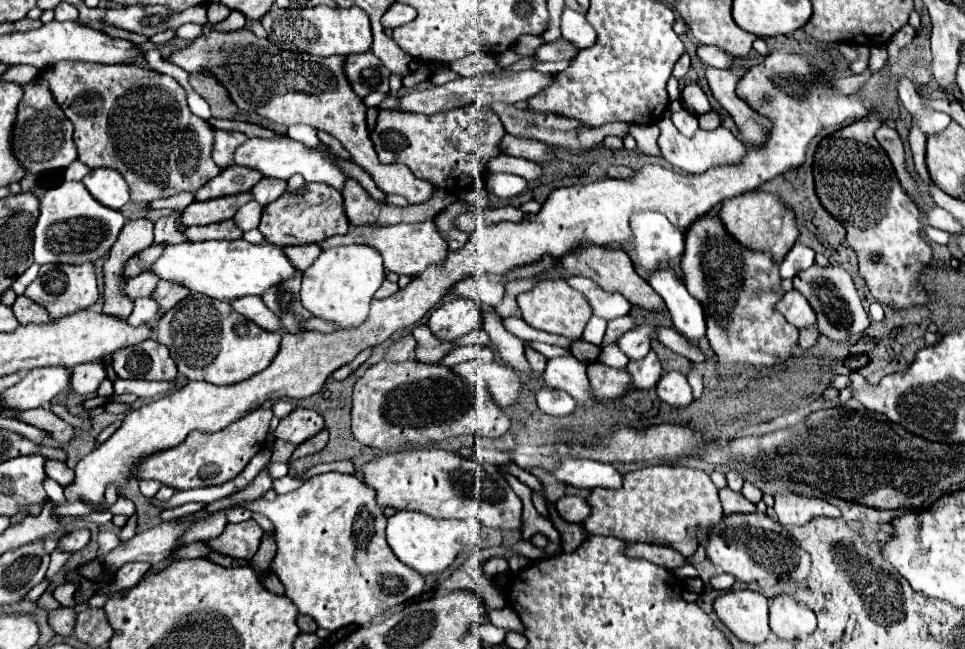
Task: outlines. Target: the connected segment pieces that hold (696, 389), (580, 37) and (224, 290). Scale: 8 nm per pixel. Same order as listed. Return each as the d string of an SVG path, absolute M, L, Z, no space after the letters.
M697 365L693 367L693 371L687 377L689 377L689 385L691 385L691 391L693 391L693 397L699 399L703 394L703 383L701 383L701 373L699 373Z
M565 9L565 11L563 11L561 31L563 31L563 37L565 37L567 41L575 43L579 49L591 47L591 45L597 41L595 29L587 23L585 15L581 15L581 13L577 13L577 11L571 11L571 9Z
M239 239L169 245L165 247L163 255L151 265L151 273L163 281L179 283L193 293L231 301L245 295L263 295L267 287L289 279L295 273L295 267L289 263L281 247L275 247L267 241L261 245L253 245L245 239Z

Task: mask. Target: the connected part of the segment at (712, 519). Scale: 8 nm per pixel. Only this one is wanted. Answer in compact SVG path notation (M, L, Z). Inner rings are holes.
M657 465L657 467L645 467L637 469L625 475L623 487L619 491L611 489L593 489L587 497L587 503L591 507L589 517L581 523L583 529L589 535L611 535L623 541L641 541L641 543L659 543L673 547L683 557L689 557L695 553L699 543L707 539L709 527L719 523L723 519L723 509L719 501L719 491L709 479L705 471L689 469L689 467L673 467L673 465Z

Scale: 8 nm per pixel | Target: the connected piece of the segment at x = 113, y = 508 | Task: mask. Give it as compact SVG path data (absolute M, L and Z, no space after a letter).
M119 497L113 505L95 505L95 509L103 509L103 511L109 511L109 513L123 513L123 515L127 515L127 517L131 517L131 515L135 515L137 513L137 507L133 505L133 501L129 501L127 497Z

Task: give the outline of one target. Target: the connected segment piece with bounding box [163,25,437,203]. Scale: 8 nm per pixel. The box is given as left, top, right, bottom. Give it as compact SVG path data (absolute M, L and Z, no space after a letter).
M205 25L197 39L183 49L171 51L163 59L179 65L187 73L211 73L227 89L229 99L241 111L255 111L257 115L287 127L305 123L331 133L349 151L351 161L363 167L387 195L403 195L411 203L425 203L437 191L431 183L417 179L411 171L407 171L405 165L391 167L377 159L365 123L367 107L361 97L351 91L351 85L343 75L345 57L315 57L283 51L271 45L269 39L259 39L247 29L217 31L211 25Z

